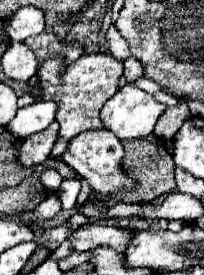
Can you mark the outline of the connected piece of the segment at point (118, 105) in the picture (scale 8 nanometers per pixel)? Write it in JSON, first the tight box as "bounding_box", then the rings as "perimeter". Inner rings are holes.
{"bounding_box":[100,85,166,139],"perimeter":[[[124,85],[102,107],[100,117],[118,139],[140,139],[153,132],[164,109],[166,105],[152,95],[134,85]]]}

